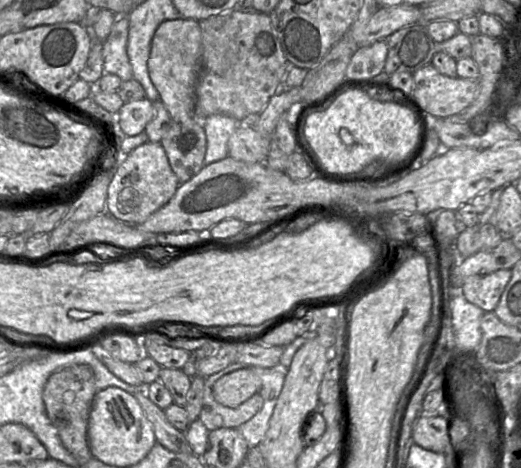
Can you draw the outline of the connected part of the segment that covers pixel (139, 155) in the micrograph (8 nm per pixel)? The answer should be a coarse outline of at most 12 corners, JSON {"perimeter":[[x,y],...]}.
{"perimeter":[[161,143],[117,162],[106,212],[139,225],[179,185]]}

